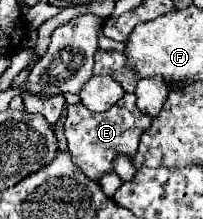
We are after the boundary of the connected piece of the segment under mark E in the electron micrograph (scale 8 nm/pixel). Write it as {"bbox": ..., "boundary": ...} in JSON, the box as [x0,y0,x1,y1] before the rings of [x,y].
{"bbox":[65,93,153,179],"boundary":[[[125,93],[123,99],[119,99],[119,103],[115,103],[109,111],[103,111],[103,113],[89,111],[81,103],[67,105],[65,137],[69,141],[71,159],[75,165],[79,165],[83,169],[83,173],[89,179],[99,179],[103,173],[113,169],[111,161],[117,153],[125,153],[131,157],[135,155],[135,151],[139,147],[139,137],[151,123],[153,123],[153,117],[143,115],[135,107],[135,95],[133,93]]]}

